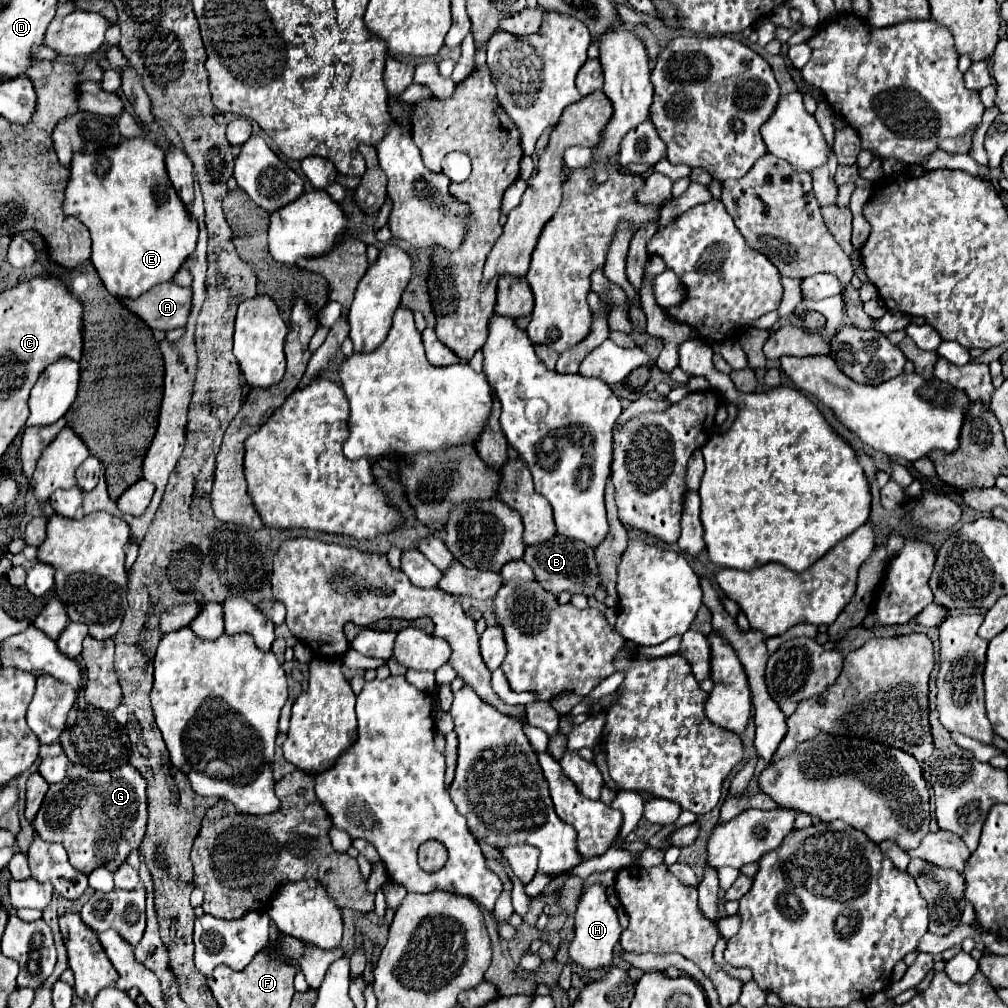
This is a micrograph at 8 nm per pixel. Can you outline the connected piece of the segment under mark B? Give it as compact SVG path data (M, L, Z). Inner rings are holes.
M554 536L548 542L528 546L524 554L524 562L534 570L536 582L550 594L558 596L562 592L574 594L584 594L586 598L592 596L592 590L600 586L600 572L598 572L598 562L594 558L594 548L588 546L586 542L578 542L572 538L564 536Z

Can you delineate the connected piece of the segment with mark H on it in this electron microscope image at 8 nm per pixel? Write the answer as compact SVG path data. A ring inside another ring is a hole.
M600 884L590 886L582 892L578 908L576 908L576 926L574 926L574 940L570 942L568 956L574 964L584 970L610 970L614 958L614 946L618 944L622 930L618 924L616 910L610 906L606 892Z

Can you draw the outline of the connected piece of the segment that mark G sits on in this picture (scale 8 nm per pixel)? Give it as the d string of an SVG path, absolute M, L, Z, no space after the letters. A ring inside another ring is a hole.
M72 764L62 782L52 784L32 826L46 842L60 842L72 866L90 874L98 866L116 872L128 854L140 848L146 830L146 782L134 766L100 772Z

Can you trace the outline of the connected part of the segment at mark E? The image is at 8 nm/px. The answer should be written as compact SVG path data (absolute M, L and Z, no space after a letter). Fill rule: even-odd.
M138 138L134 142L122 142L120 146L114 146L114 148L108 148L108 150L102 150L100 156L90 156L90 154L74 154L74 160L72 160L72 170L70 170L70 182L66 186L66 198L64 198L64 212L70 214L70 216L76 216L80 222L84 222L84 226L90 230L90 236L92 236L92 264L94 268L98 270L100 278L102 278L102 284L106 286L106 290L116 296L116 298L140 298L146 290L150 290L152 286L156 284L162 284L162 282L168 282L174 278L174 274L182 268L182 264L186 262L186 258L196 250L196 238L198 238L198 226L196 226L196 220L192 218L192 214L186 210L184 202L180 200L180 196L176 194L174 186L170 184L168 180L168 174L166 174L166 166L164 166L164 150L154 146L152 142L148 142L146 138Z

